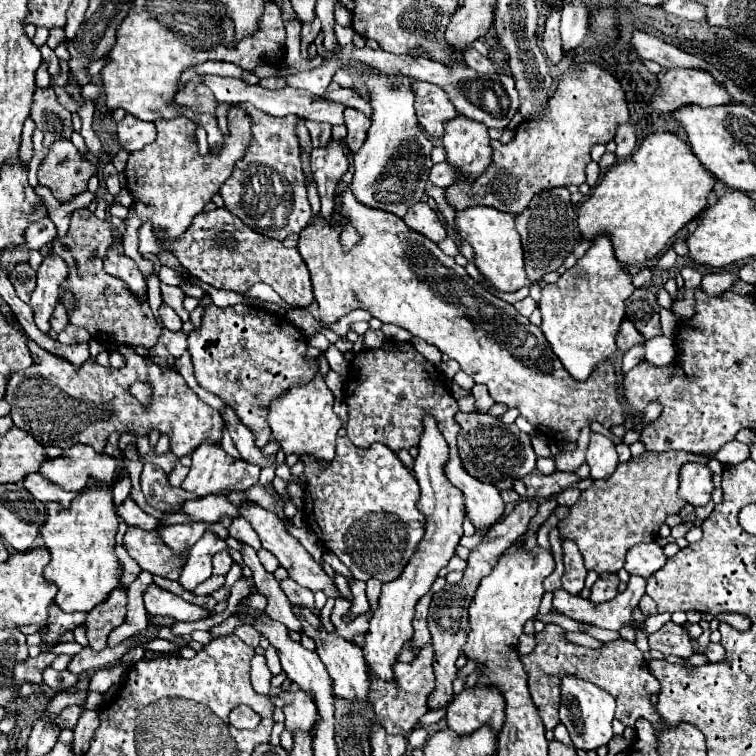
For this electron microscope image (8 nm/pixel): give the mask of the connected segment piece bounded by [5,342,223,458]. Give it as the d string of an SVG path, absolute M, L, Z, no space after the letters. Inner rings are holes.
M29 342L29 348L33 352L33 366L11 374L5 400L11 406L13 424L35 436L35 440L41 440L45 446L71 448L73 444L89 444L95 452L103 452L105 442L113 432L147 436L151 430L159 430L159 434L169 438L171 452L183 458L205 440L221 440L221 414L201 402L175 368L159 366L149 358L139 356L131 346L127 346L127 364L121 370L101 366L95 360L75 366L61 356L45 352L35 342ZM133 382L151 384L153 394L149 406L143 406L129 392Z

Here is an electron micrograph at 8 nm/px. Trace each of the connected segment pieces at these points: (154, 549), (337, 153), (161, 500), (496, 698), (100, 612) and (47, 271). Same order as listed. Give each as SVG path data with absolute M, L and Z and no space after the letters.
M129 528L123 538L123 548L133 560L137 560L141 570L149 570L151 574L159 574L171 580L177 580L181 574L181 562L169 548L165 548L155 532Z
M329 140L325 148L313 148L311 168L321 196L321 216L329 220L333 212L333 194L337 178L349 170L349 156L345 140Z
M145 462L143 466L141 490L145 494L147 504L163 514L173 514L177 512L177 508L181 508L181 504L185 504L185 500L197 498L197 496L189 496L189 492L185 492L183 488L171 486L167 474L151 462Z
M465 688L447 710L447 726L457 734L473 734L481 726L491 726L497 732L503 728L505 702L493 688Z
M115 588L107 598L105 604L101 604L101 608L95 608L93 612L87 614L87 638L89 638L89 646L93 650L103 650L107 646L107 636L113 628L121 626L125 620L125 590Z
M47 254L37 270L37 288L31 294L31 308L35 312L35 324L41 332L49 332L49 318L59 302L59 290L65 282L69 268L57 254Z

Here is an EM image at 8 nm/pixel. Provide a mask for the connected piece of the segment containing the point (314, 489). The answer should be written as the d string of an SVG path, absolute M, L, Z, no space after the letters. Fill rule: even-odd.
M347 436L337 440L337 456L329 462L327 468L321 468L319 462L311 456L301 456L305 464L305 516L309 528L317 534L317 538L337 554L337 558L351 570L353 578L367 582L369 578L377 578L381 582L395 580L425 534L425 514L417 508L419 486L411 470L395 456L391 448L385 444L371 444L369 448L357 448L351 444Z

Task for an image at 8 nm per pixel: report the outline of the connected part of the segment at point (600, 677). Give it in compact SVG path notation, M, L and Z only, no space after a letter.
M545 624L545 628L539 634L535 634L535 640L537 640L535 650L523 656L521 662L529 676L531 698L547 730L553 730L559 724L557 708L559 708L559 684L561 684L563 674L575 674L597 684L599 688L605 688L617 700L615 716L625 726L633 726L639 718L649 721L656 719L651 698L659 692L659 680L651 676L643 654L635 648L633 642L617 638L611 642L603 642L601 648L583 648L579 644L569 642L565 638L565 632L557 624Z

